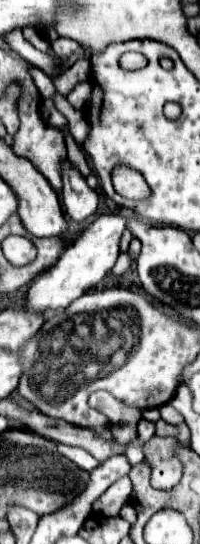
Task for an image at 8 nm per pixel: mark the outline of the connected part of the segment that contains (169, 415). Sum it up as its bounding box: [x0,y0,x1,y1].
[160,403,184,425]

